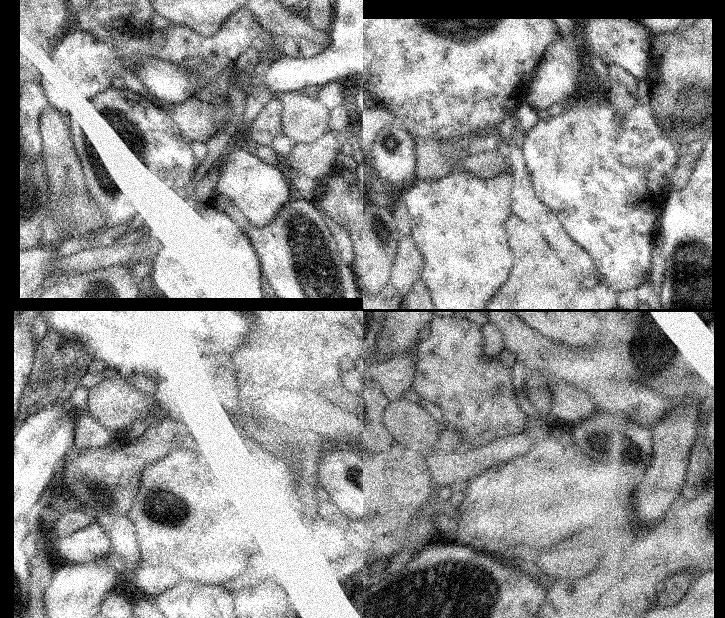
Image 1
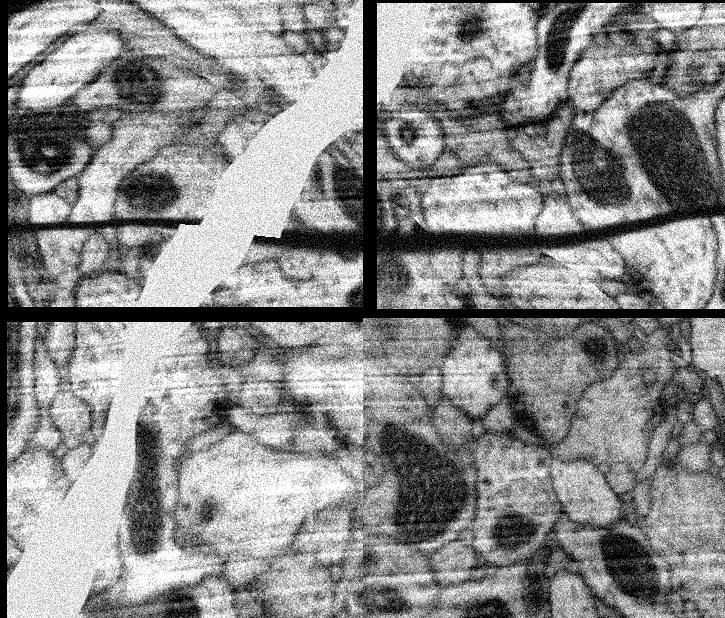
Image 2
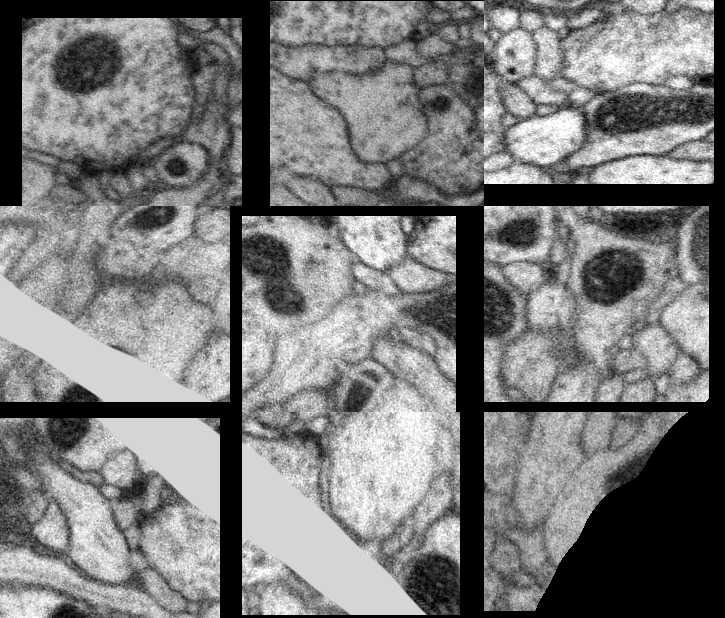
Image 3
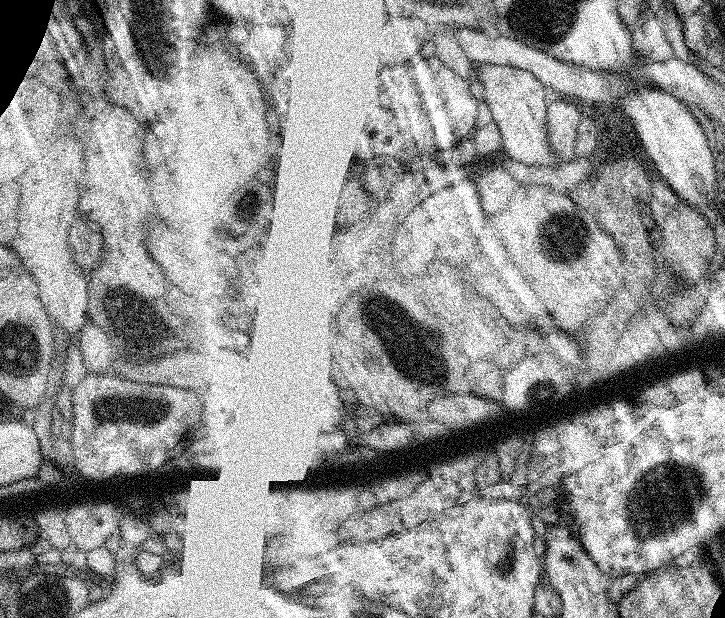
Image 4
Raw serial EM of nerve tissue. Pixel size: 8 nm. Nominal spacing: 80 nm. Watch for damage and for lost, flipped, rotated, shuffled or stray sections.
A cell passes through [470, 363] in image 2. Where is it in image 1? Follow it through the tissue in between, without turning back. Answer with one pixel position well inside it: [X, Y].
[83, 66]

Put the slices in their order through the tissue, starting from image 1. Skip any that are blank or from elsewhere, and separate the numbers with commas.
1, 4, 3, 2

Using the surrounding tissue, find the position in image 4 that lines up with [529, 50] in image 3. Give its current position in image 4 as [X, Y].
[81, 532]

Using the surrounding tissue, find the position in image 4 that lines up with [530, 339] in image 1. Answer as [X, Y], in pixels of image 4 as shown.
[416, 195]

